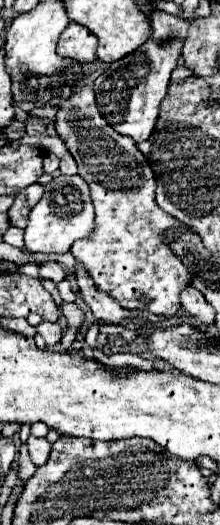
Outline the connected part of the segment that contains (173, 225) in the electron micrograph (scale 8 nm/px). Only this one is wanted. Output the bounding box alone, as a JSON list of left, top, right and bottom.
[56,88,192,316]

